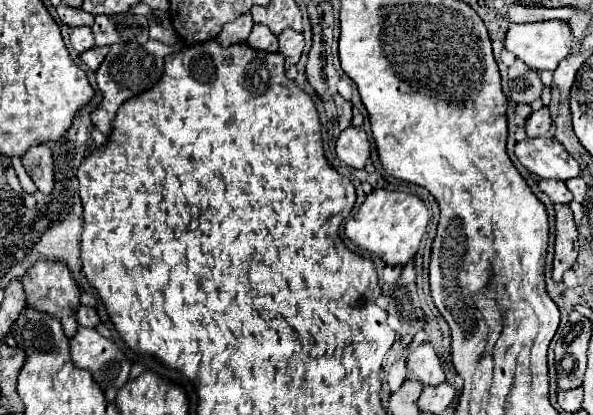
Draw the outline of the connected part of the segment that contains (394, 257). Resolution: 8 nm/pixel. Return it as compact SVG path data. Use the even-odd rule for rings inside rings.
M373 190L361 208L347 220L345 236L361 250L379 256L387 266L405 266L419 250L429 222L429 210L421 198L405 192Z

